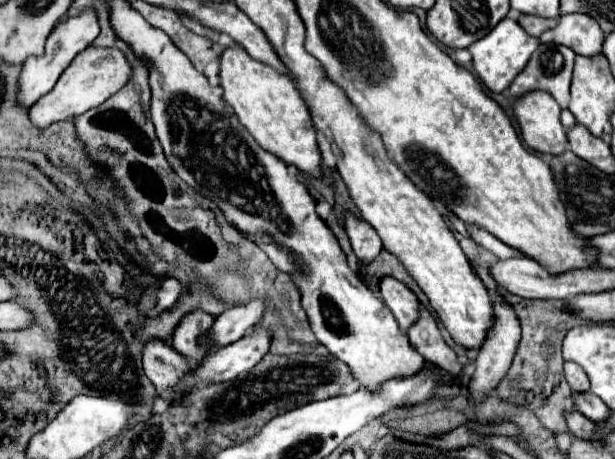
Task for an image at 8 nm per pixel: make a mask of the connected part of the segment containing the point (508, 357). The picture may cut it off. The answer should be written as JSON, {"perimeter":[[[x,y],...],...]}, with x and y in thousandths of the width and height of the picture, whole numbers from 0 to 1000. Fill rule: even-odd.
{"perimeter":[[[797,630],[807,638],[807,664],[803,664],[803,686],[807,686],[807,699],[803,699],[803,712],[797,717],[793,734],[790,734],[790,747],[780,756],[777,765],[777,778],[771,786],[771,817],[764,826],[764,839],[761,839],[761,861],[764,861],[764,874],[777,874],[777,869],[787,869],[793,865],[793,856],[803,852],[803,843],[810,839],[810,830],[823,817],[829,791],[833,791],[833,778],[836,778],[836,765],[839,765],[839,752],[842,752],[842,739],[846,739],[846,704],[836,686],[836,673],[813,647],[810,630]]]}

